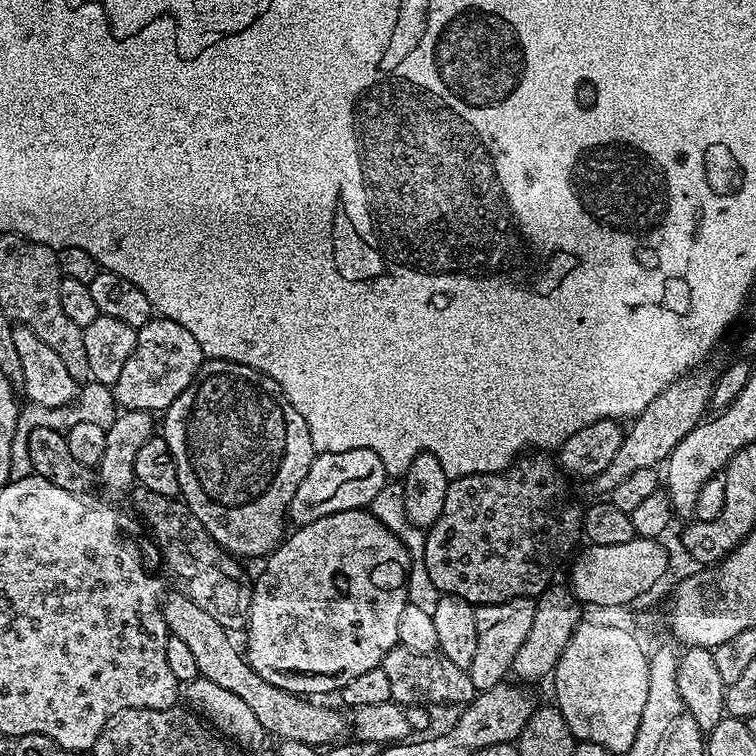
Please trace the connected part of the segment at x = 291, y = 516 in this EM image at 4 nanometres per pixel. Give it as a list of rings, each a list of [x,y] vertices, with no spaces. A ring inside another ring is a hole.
[[[369,448],[319,453],[312,459],[310,470],[306,470],[302,486],[298,486],[294,498],[288,503],[287,519],[299,526],[342,510],[367,509],[374,494],[378,494],[378,490],[382,490],[389,480],[388,471],[382,466],[382,458],[378,458],[378,454]]]

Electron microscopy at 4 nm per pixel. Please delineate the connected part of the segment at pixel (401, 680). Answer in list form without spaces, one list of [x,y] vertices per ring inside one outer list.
[[[397,646],[386,654],[382,667],[386,670],[386,679],[390,681],[391,701],[394,704],[407,706],[418,704],[460,704],[467,706],[476,699],[478,693],[474,682],[470,682],[467,668],[454,666],[454,662],[439,654],[424,655]]]

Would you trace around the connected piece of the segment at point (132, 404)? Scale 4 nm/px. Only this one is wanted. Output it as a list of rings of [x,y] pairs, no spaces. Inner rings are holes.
[[[147,320],[137,331],[134,354],[130,354],[126,366],[122,366],[118,382],[111,385],[113,398],[121,409],[129,412],[163,413],[172,405],[174,398],[178,398],[178,394],[190,386],[205,359],[190,330],[178,326],[178,322],[173,320]]]

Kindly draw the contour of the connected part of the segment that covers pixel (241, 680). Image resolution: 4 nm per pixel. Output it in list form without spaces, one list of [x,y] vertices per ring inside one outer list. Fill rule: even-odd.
[[[172,590],[167,593],[163,597],[161,608],[163,610],[164,617],[166,618],[166,626],[168,627],[169,633],[171,635],[177,636],[178,638],[182,638],[182,642],[186,642],[186,647],[191,650],[194,654],[195,660],[198,662],[198,670],[200,671],[201,676],[205,676],[206,678],[210,678],[210,682],[215,682],[217,686],[222,686],[222,690],[230,690],[230,694],[236,695],[238,698],[242,698],[242,702],[246,702],[246,706],[250,706],[250,710],[254,710],[254,718],[258,718],[258,722],[262,722],[262,726],[264,727],[265,733],[269,737],[276,736],[275,738],[279,738],[280,740],[293,740],[294,742],[306,742],[307,744],[311,744],[313,746],[321,746],[320,744],[324,744],[323,746],[331,746],[337,743],[343,737],[343,732],[347,730],[349,731],[350,724],[344,721],[345,713],[343,711],[335,712],[332,708],[327,708],[326,705],[320,704],[324,702],[317,702],[315,699],[312,698],[305,698],[302,696],[297,696],[294,692],[287,692],[286,690],[282,690],[281,688],[276,688],[270,682],[266,682],[262,677],[260,677],[257,672],[250,667],[247,662],[247,659],[242,655],[241,649],[240,652],[238,649],[232,645],[233,637],[230,635],[227,628],[223,628],[222,626],[218,626],[218,622],[214,622],[214,618],[210,618],[210,614],[206,614],[206,610],[200,609],[197,604],[194,602],[190,602],[190,598],[186,598],[184,593],[179,590]]]

